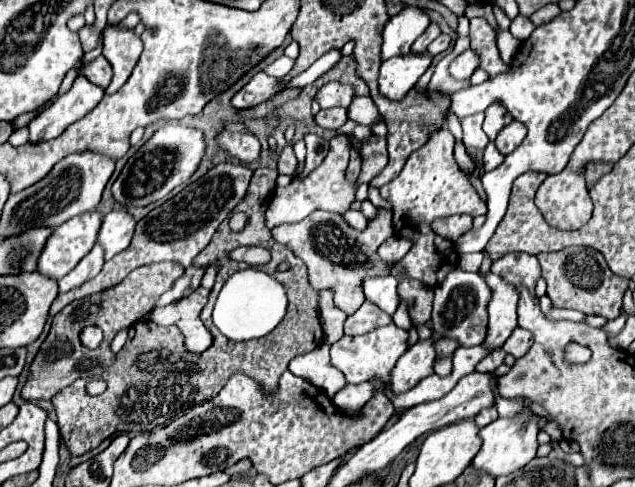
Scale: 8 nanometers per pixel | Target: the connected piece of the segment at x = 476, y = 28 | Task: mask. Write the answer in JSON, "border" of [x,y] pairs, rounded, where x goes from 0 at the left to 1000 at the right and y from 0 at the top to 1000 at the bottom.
{"border":[[[762,35],[740,39],[740,97],[756,121],[756,138],[775,158],[800,150],[803,133],[791,129],[781,101],[781,68]]]}

